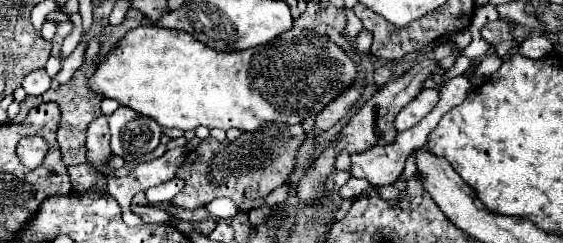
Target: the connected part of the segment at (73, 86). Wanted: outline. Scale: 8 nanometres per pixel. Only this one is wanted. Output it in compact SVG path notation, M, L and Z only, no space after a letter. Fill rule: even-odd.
M85 61L77 71L75 71L75 75L73 75L73 79L69 79L65 85L59 85L59 89L53 89L53 91L47 91L43 96L31 96L31 97L41 97L43 101L55 101L55 103L59 103L59 107L61 107L61 125L59 125L59 129L57 129L57 143L59 143L59 151L61 151L61 157L63 157L63 161L67 163L67 165L79 165L79 163L85 163L85 133L87 133L87 125L95 119L95 117L99 117L99 115L103 115L103 111L101 111L101 101L103 101L103 97L101 95L97 95L95 91L91 91L89 89L89 85L87 85L87 81L89 81L89 77L91 77L91 73L95 71L95 63L93 61Z

